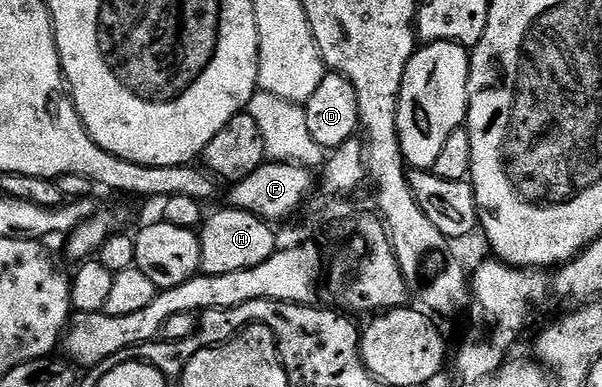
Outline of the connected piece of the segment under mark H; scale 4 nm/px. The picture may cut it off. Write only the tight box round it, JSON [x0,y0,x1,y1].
[199,207,279,275]

